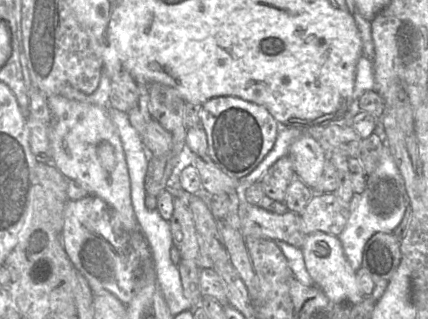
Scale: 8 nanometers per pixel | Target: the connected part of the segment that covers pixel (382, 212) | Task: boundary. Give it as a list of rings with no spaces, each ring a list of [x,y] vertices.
[[[384,144],[376,170],[367,176],[366,187],[360,195],[354,195],[350,203],[350,216],[338,236],[344,254],[356,272],[362,267],[363,251],[367,241],[375,233],[393,233],[401,223],[408,205],[411,205],[404,179],[394,161],[389,148]]]

